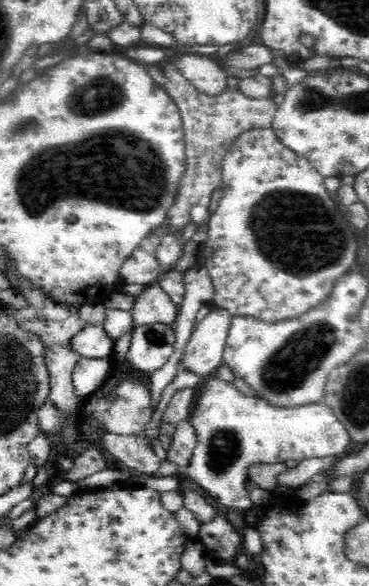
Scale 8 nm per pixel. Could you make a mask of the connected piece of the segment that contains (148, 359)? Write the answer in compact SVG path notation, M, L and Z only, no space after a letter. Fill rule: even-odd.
M172 324L135 325L127 359L136 369L153 372L172 357L175 342Z

